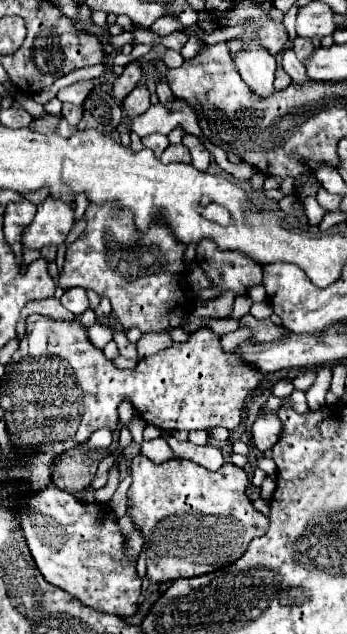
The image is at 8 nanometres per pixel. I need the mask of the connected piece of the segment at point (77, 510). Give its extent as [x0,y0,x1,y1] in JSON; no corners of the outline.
[18,484,142,618]

